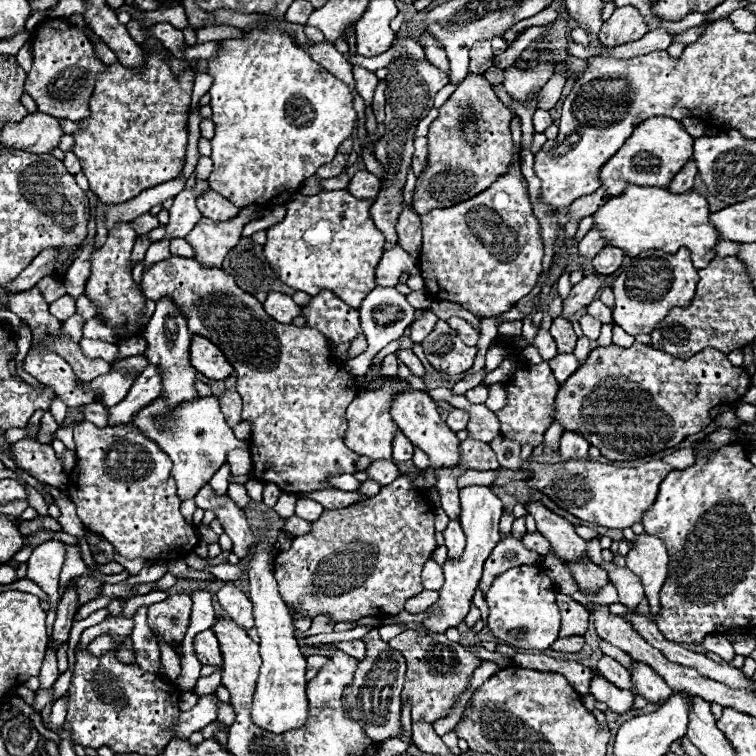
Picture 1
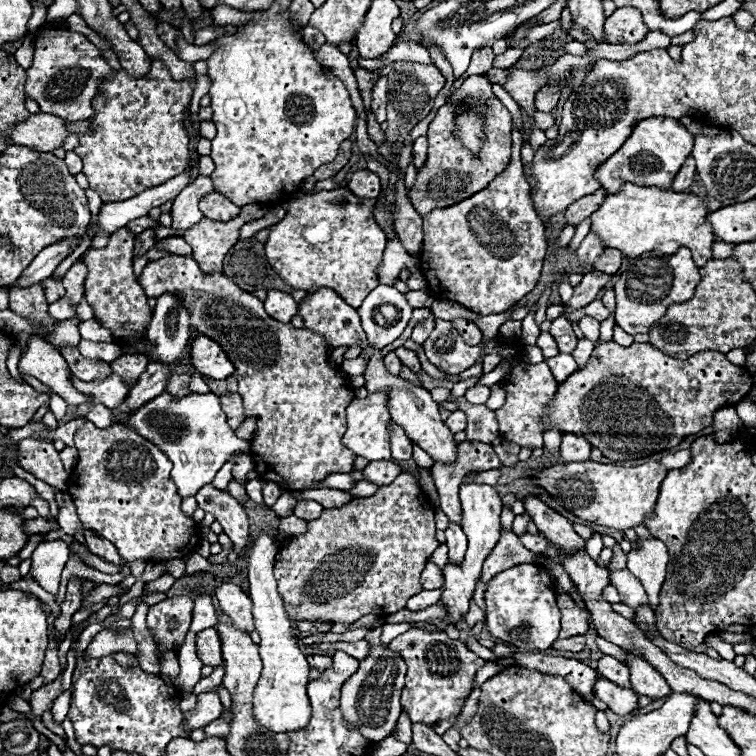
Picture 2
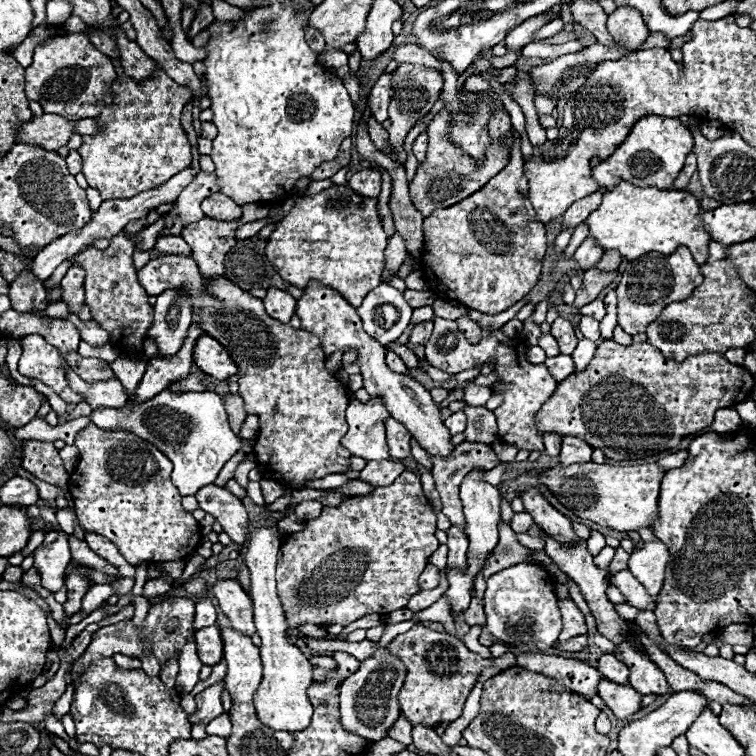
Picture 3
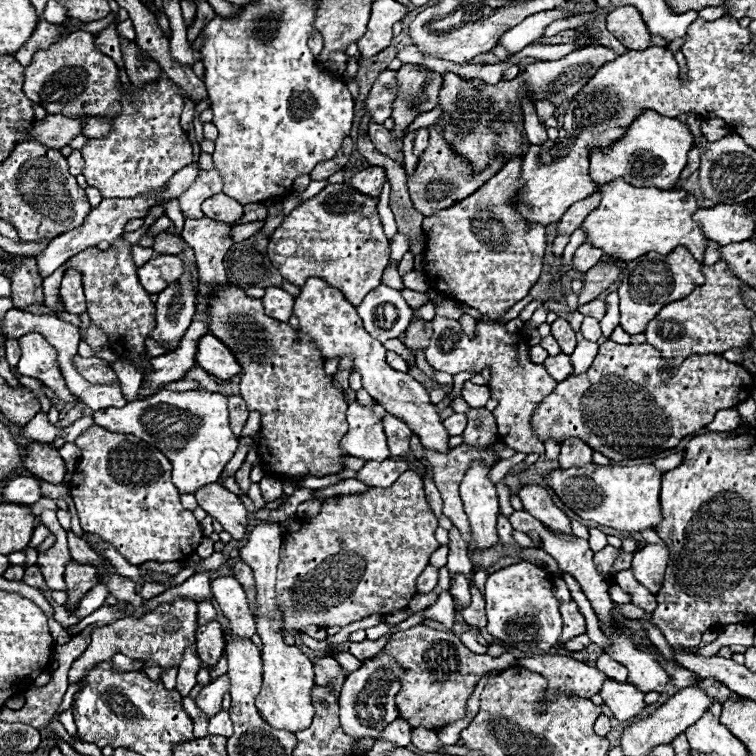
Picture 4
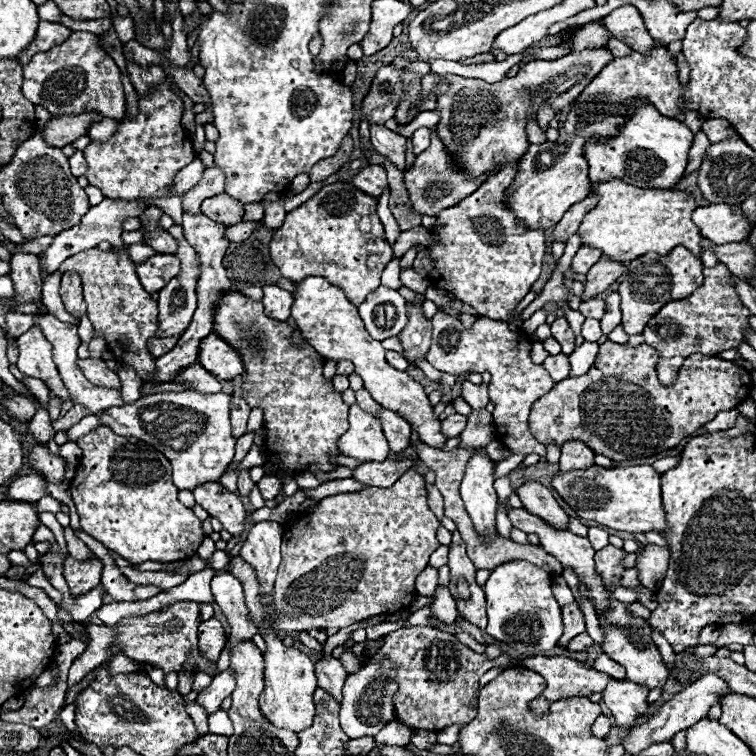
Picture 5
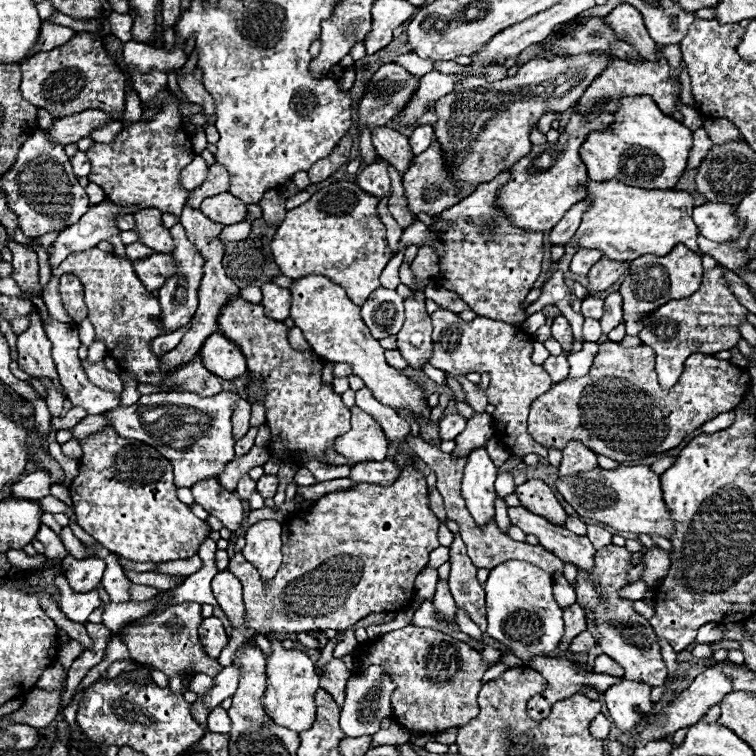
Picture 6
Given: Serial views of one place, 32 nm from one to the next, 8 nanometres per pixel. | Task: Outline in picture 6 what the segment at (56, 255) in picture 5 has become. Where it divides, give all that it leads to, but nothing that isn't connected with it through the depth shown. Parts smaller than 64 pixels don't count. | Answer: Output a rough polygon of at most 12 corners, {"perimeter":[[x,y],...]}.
{"perimeter":[[114,202],[92,206],[74,226],[60,232],[48,250],[56,268],[66,256],[108,240],[125,256],[120,230],[122,210]]}

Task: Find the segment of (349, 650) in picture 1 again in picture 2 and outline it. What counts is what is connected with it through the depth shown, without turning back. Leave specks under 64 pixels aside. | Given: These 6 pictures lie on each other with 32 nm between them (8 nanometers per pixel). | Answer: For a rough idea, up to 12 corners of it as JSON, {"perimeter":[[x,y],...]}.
{"perimeter":[[329,642],[324,650],[343,651],[362,661],[369,655],[369,644]]}

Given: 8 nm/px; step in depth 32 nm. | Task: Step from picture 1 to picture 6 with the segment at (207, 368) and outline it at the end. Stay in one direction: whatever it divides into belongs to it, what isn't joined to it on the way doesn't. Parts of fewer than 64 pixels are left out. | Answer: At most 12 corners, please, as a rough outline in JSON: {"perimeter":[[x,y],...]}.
{"perimeter":[[220,332],[206,338],[202,362],[224,380],[248,372],[240,346]]}

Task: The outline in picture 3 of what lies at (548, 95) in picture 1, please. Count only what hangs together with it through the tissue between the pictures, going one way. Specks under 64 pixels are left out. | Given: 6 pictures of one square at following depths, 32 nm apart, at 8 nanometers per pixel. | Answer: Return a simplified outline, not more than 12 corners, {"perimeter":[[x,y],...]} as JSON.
{"perimeter":[[536,96],[540,116],[550,116],[556,102],[550,96]]}

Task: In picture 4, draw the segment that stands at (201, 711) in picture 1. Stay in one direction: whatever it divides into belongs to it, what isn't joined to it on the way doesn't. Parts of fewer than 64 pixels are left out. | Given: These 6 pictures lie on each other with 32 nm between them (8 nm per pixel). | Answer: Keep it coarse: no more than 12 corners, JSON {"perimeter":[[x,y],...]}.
{"perimeter":[[224,674],[200,690],[196,704],[206,718],[222,710],[230,692]]}

